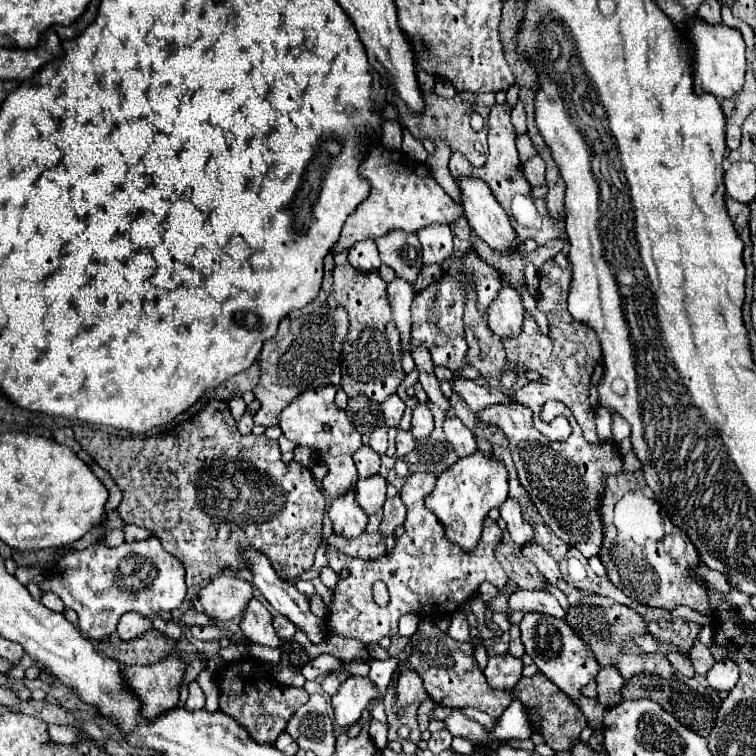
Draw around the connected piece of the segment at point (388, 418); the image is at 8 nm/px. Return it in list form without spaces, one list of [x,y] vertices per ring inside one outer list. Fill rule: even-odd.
[[[391,394],[385,402],[383,402],[383,416],[385,416],[385,426],[397,426],[401,416],[403,416],[405,404],[397,394]]]

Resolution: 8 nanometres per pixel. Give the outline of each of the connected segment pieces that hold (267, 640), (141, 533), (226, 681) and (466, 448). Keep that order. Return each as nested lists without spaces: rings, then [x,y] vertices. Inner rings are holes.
[[[253,598],[249,602],[249,606],[243,614],[243,620],[241,620],[241,630],[255,644],[263,644],[263,646],[269,646],[269,648],[281,648],[285,644],[277,636],[277,632],[273,630],[271,612],[257,598]]]
[[[125,526],[125,540],[127,542],[135,542],[135,540],[145,540],[145,538],[151,538],[153,532],[149,530],[143,530],[143,528],[137,528],[137,526]]]
[[[243,658],[241,662],[229,662],[227,666],[223,664],[221,670],[217,670],[217,674],[213,676],[221,688],[219,708],[231,718],[235,718],[235,722],[243,726],[255,742],[273,744],[277,736],[285,730],[295,710],[309,700],[309,694],[303,688],[275,684],[273,678],[265,676],[263,672],[265,670],[257,660]]]
[[[447,418],[445,420],[445,436],[453,444],[455,452],[461,458],[467,456],[467,454],[475,454],[477,452],[477,440],[471,434],[471,430],[465,424],[461,424],[461,420]]]

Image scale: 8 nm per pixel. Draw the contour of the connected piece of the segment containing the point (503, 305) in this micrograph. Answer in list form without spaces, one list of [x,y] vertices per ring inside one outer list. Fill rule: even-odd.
[[[503,286],[487,310],[489,328],[499,338],[515,338],[523,330],[523,312],[519,292],[511,286]]]

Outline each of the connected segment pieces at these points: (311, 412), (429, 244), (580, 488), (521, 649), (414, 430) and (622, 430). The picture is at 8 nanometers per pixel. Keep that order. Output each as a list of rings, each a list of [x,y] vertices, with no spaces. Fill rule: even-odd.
[[[325,386],[325,388],[319,388],[319,390],[307,390],[307,392],[299,394],[281,412],[279,426],[281,426],[285,438],[295,442],[297,446],[311,448],[315,452],[315,458],[329,468],[329,472],[321,480],[321,484],[323,484],[323,490],[331,498],[339,498],[339,496],[347,494],[349,490],[353,490],[353,486],[357,484],[357,478],[359,478],[357,470],[355,470],[355,464],[353,464],[353,452],[363,442],[361,442],[361,434],[349,422],[345,410],[339,410],[335,406],[335,388],[333,386]],[[323,424],[329,424],[331,432],[325,432]]]
[[[433,224],[417,230],[421,248],[423,248],[423,264],[443,264],[453,252],[453,232],[451,226]]]
[[[507,402],[505,406],[487,406],[487,410],[479,410],[475,416],[485,424],[497,426],[507,436],[509,450],[517,466],[519,482],[529,492],[545,524],[563,542],[581,550],[585,558],[591,558],[599,554],[601,538],[603,538],[601,520],[597,514],[601,484],[607,474],[621,474],[621,454],[615,444],[593,446],[585,442],[573,414],[569,410],[565,414],[573,432],[563,442],[547,440],[533,426],[531,410],[517,402]]]
[[[511,624],[511,626],[509,626],[509,632],[511,632],[509,654],[521,658],[521,656],[525,654],[525,646],[523,646],[523,642],[521,642],[521,638],[519,638],[519,626],[517,626],[517,624]]]
[[[419,404],[415,410],[413,410],[413,418],[411,418],[411,434],[413,438],[425,438],[429,436],[433,430],[433,416],[427,408],[427,404]]]
[[[613,414],[613,438],[615,438],[615,442],[619,442],[623,438],[629,438],[629,434],[631,434],[629,424],[625,420],[621,420],[621,416]]]

